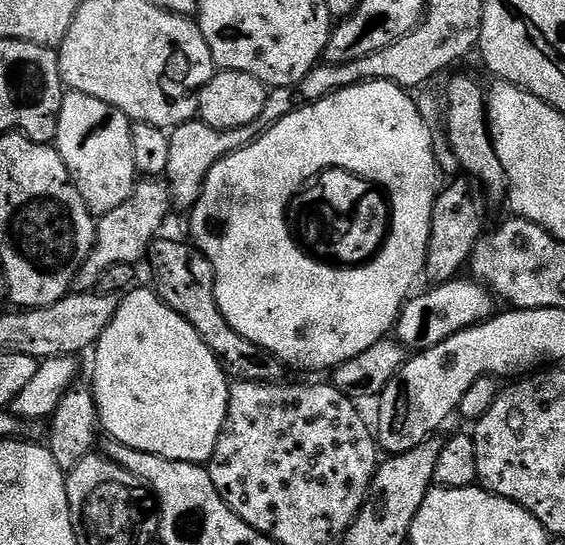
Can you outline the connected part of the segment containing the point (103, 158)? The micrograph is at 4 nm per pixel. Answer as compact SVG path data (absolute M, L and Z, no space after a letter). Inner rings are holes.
M69 91L59 109L55 146L94 216L100 217L111 213L111 209L119 209L119 205L131 197L139 182L139 172L131 153L131 121L122 111L95 97Z

